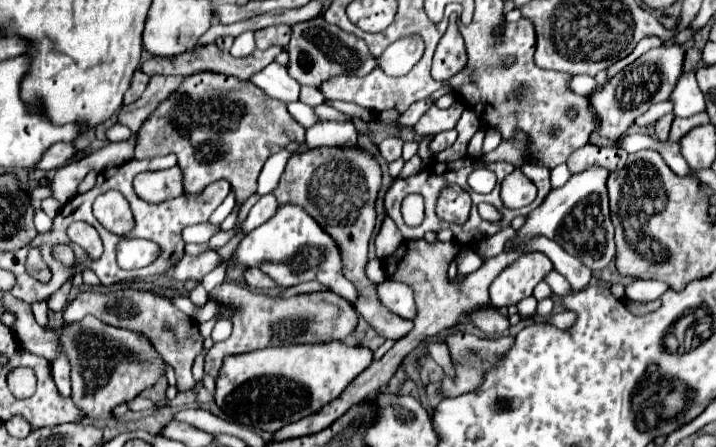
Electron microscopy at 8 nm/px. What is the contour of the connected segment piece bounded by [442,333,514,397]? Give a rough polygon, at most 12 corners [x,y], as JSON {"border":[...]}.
{"border":[[450,335],[456,379],[444,377],[444,397],[478,387],[514,337],[478,339]]}

